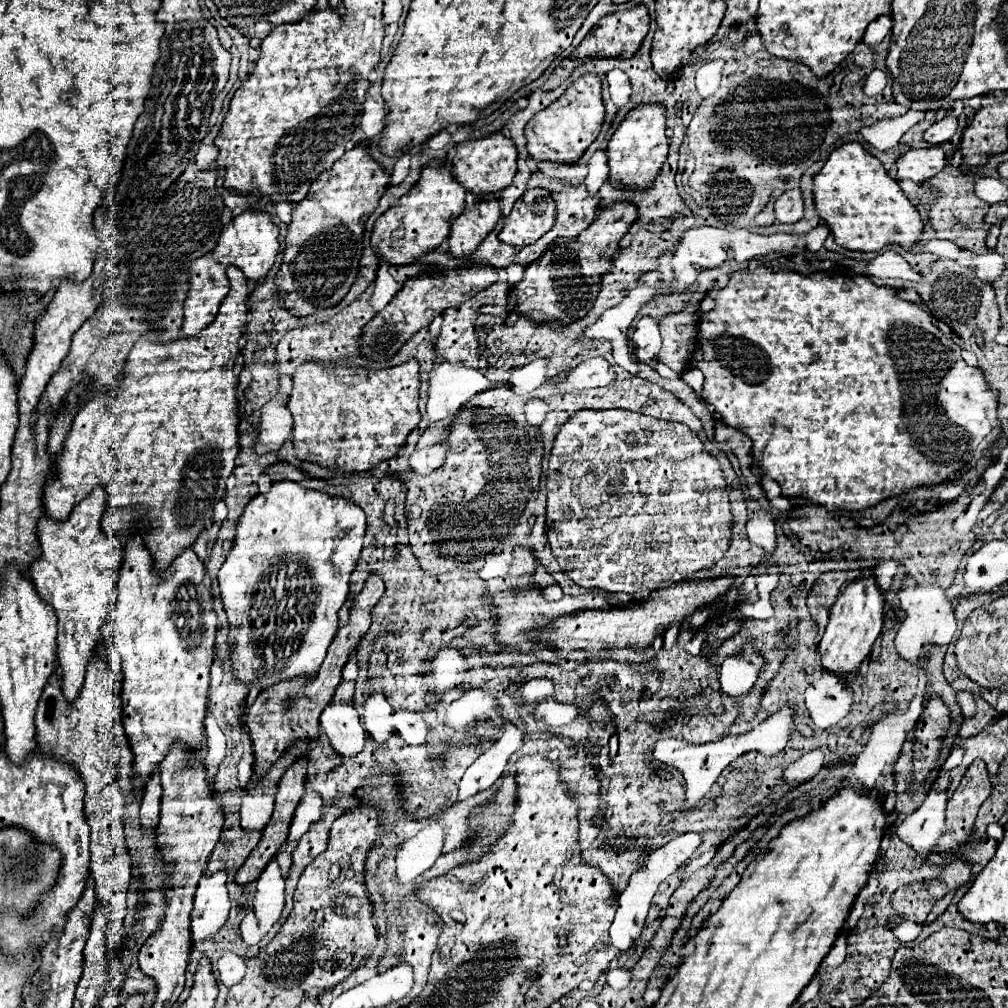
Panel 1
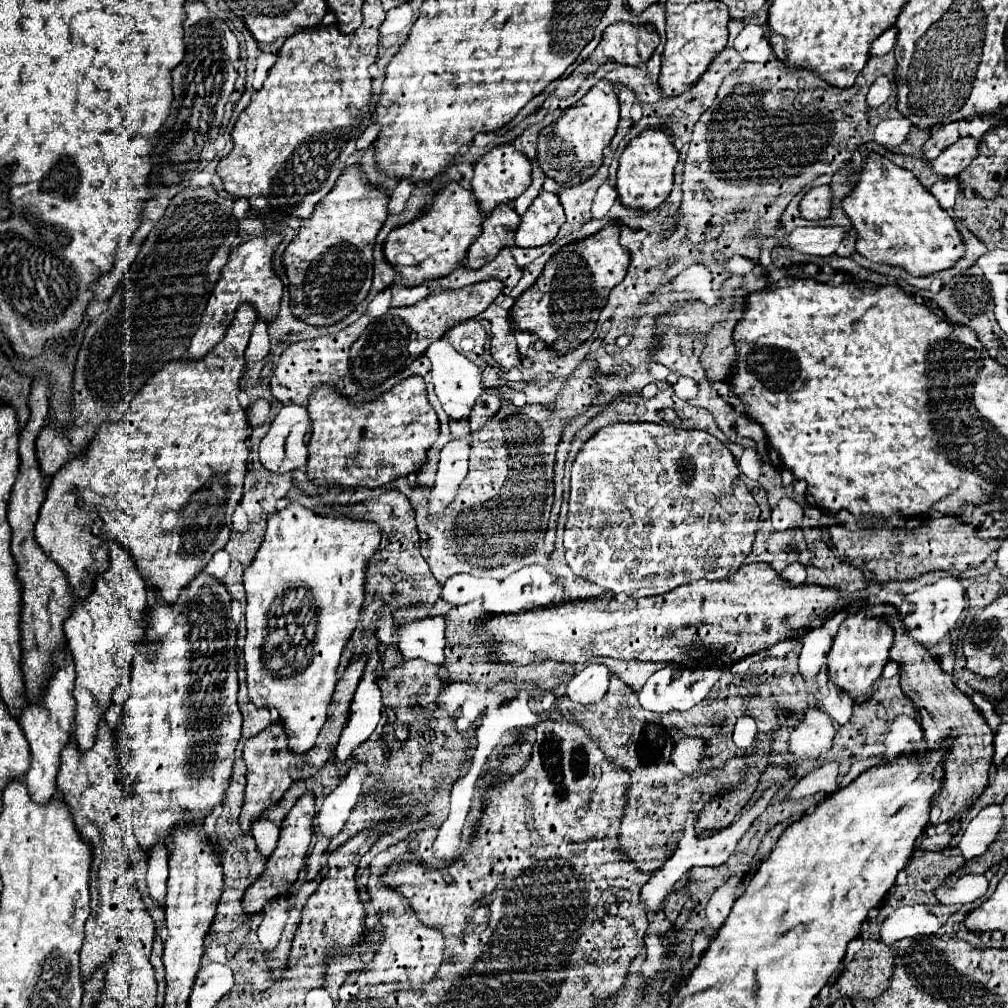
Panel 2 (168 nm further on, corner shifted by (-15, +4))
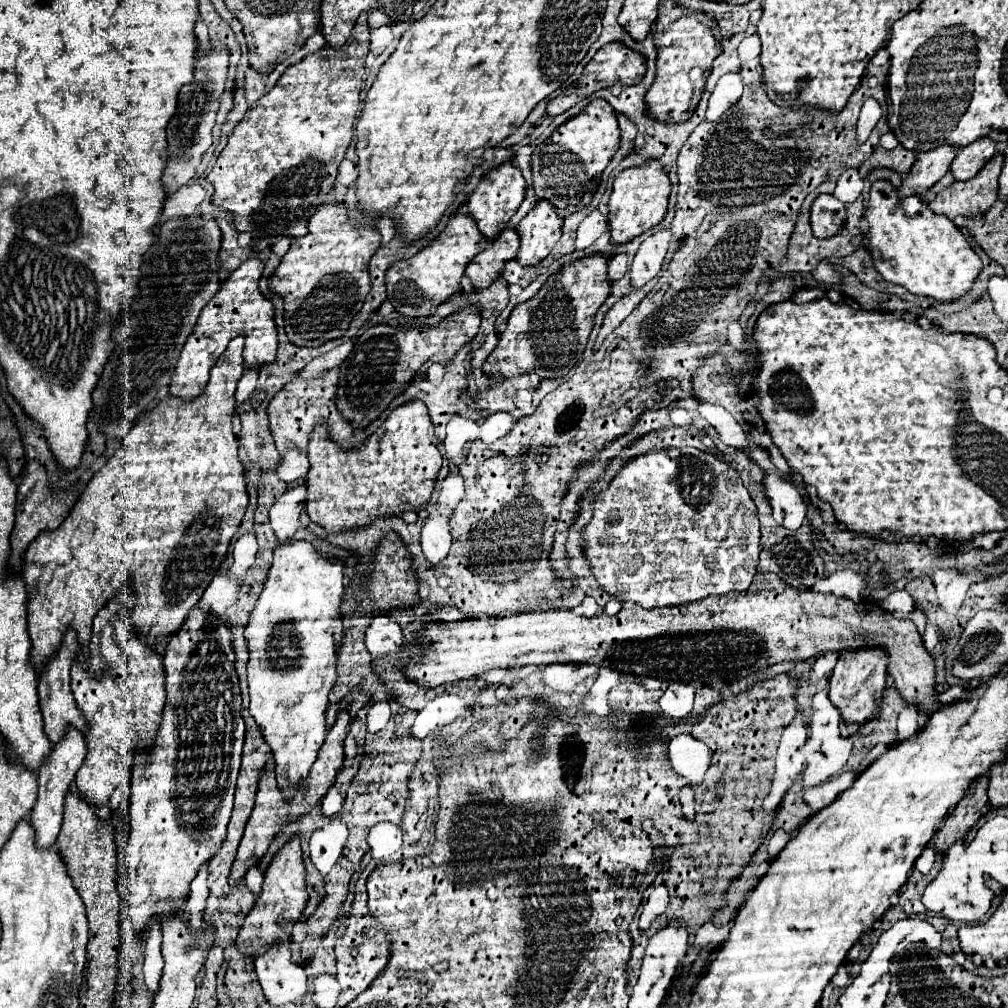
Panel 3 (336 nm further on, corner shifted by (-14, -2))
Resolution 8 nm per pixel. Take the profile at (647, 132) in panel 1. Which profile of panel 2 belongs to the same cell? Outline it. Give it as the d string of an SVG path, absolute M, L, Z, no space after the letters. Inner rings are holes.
M651 127L629 141L619 157L617 171L617 191L619 199L627 207L635 209L655 209L659 207L673 187L673 169L679 161L679 151L673 145L673 133L669 127Z

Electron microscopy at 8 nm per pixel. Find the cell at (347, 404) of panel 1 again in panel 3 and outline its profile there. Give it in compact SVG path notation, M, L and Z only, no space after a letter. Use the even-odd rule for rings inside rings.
M408 401L394 409L386 423L358 449L344 451L326 439L328 431L318 425L308 445L310 471L306 475L310 521L326 531L342 533L366 527L376 519L400 517L404 511L420 511L430 503L442 455L432 443L434 427L422 401Z

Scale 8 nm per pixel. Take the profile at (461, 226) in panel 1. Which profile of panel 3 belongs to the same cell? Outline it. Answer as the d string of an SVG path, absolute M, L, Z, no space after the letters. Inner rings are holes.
M504 229L496 241L488 243L488 247L466 267L466 277L472 281L474 289L486 289L492 281L496 281L502 275L504 265L516 259L518 247L520 237L514 229Z

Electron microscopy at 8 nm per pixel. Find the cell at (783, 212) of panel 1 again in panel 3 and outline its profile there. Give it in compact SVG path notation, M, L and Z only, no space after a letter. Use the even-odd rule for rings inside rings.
M818 195L812 203L810 223L814 237L826 239L834 237L840 229L844 229L846 223L846 207L842 201L838 201L834 195Z

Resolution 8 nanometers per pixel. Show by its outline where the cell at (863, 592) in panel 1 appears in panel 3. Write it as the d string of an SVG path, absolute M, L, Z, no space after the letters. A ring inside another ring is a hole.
M860 649L860 651L846 651L840 653L840 659L834 667L830 677L830 701L840 709L844 723L862 725L878 715L880 707L876 699L886 689L886 651L884 649Z

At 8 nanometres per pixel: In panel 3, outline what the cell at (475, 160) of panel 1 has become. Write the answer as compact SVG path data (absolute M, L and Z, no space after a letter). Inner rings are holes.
M506 161L504 165L492 169L488 175L484 175L484 179L476 187L476 191L470 195L468 213L470 213L470 217L474 217L478 229L482 231L482 235L492 241L506 229L506 223L516 213L516 209L522 205L524 197L526 197L524 177L522 177L522 173L516 165Z

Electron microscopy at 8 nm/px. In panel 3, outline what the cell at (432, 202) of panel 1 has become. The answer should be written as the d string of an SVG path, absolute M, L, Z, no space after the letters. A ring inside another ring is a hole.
M470 215L450 217L446 229L420 253L408 261L398 261L386 271L386 297L392 301L394 309L404 317L430 317L436 307L448 301L452 295L460 293L460 281L464 277L466 265L486 249L486 237L478 231Z

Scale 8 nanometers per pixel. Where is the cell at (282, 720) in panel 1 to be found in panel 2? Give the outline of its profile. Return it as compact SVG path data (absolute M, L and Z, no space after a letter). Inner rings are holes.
M357 655L345 667L341 679L337 681L331 703L329 703L327 721L321 727L317 743L315 743L315 747L311 747L311 751L307 751L307 753L291 751L287 747L287 733L285 733L285 727L283 727L281 721L271 723L259 735L255 735L253 739L247 739L247 743L243 747L243 759L247 763L247 789L245 789L245 803L243 803L241 817L239 817L239 823L241 823L243 831L249 831L251 819L255 819L255 815L261 815L267 807L275 805L293 781L315 775L325 765L325 761L333 755L333 751L337 747L337 741L339 741L339 735L341 735L341 729L343 729L343 723L347 719L347 707L353 699L353 693L357 689L357 683L359 683L363 671L365 671L365 665L367 665L367 655Z

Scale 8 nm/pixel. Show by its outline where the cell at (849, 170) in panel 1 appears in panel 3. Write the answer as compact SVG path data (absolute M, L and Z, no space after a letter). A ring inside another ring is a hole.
M876 181L864 219L868 225L866 237L870 241L870 255L886 281L906 287L912 295L932 297L938 303L956 301L974 287L982 271L980 257L960 229L948 217L932 213L920 197L898 199L896 189L888 181Z

